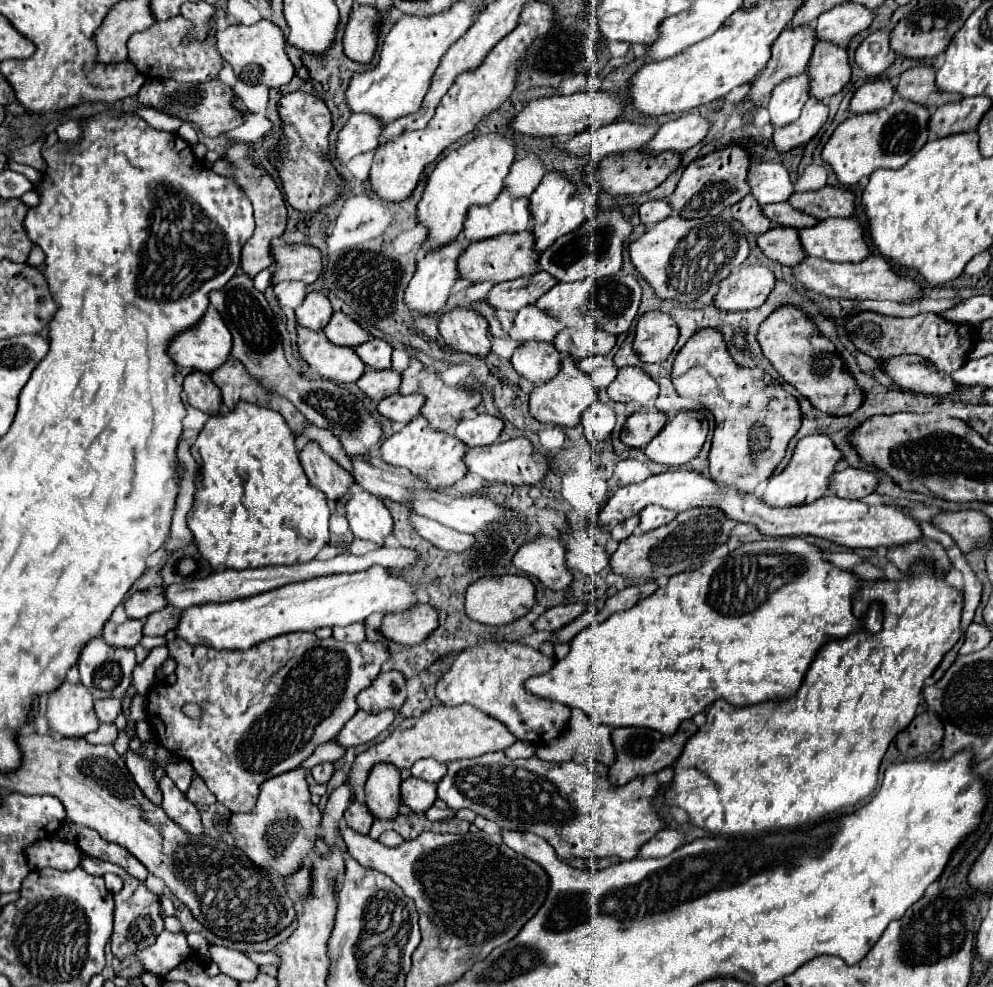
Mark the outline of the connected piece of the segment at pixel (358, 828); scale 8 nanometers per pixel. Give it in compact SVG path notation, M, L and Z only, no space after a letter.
M354 801L346 813L344 813L344 821L350 829L354 829L356 833L362 833L362 835L368 835L370 831L370 825L374 821L374 817L368 813L368 807L360 801Z

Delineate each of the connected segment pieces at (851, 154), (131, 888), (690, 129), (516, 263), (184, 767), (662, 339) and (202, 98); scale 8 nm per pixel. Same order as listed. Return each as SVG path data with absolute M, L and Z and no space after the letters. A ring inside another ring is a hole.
M894 99L888 107L880 111L852 115L844 123L840 123L824 145L822 159L834 169L840 185L856 185L862 177L872 175L876 169L902 167L916 151L920 151L922 145L928 141L928 119L930 111L926 111L926 107L904 103L904 99Z
M84 857L80 865L82 865L88 873L92 873L92 875L116 873L116 875L124 881L122 893L116 893L113 897L115 903L114 924L112 937L110 937L110 939L112 939L112 953L114 953L118 959L126 959L126 957L134 957L138 951L150 947L150 945L156 941L156 935L164 929L158 895L150 893L144 883L140 883L140 881L134 879L134 877L130 877L130 875L128 875L122 867L118 867L118 865L104 863L104 861L98 861L98 859L92 859L92 857Z
M684 115L664 123L656 135L646 143L650 155L660 155L664 151L684 153L686 149L700 143L708 133L708 121L700 115Z
M522 231L522 235L500 235L498 239L470 243L464 249L464 253L458 257L458 273L460 273L460 279L468 279L470 283L482 283L482 281L502 283L502 281L532 275L536 271L536 261L538 261L538 255L534 255L534 249L532 249L532 235L530 231ZM526 249L530 249L532 261L526 261Z
M180 761L180 763L166 763L166 765L160 765L164 771L166 771L166 775L170 775L170 779L176 783L176 787L180 789L180 791L188 791L188 787L190 787L190 781L192 781L192 767L190 767L190 763L188 761Z
M648 311L636 325L634 351L642 363L662 363L672 353L678 341L678 327L670 315L660 311Z
M148 79L140 93L136 95L144 107L154 107L160 113L170 117L178 117L180 121L192 121L206 137L218 137L238 125L244 123L244 117L232 109L230 101L234 97L232 87L222 83L220 79L204 81L204 83L178 83L174 79Z

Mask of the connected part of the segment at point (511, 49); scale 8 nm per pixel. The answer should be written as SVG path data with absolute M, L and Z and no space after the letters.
M530 1L526 7L522 7L520 17L518 17L518 27L506 35L484 59L484 63L468 73L458 75L454 85L448 89L448 93L442 97L436 115L430 119L430 123L420 129L420 131L410 131L406 135L400 135L398 139L382 145L374 153L372 169L370 169L370 185L372 191L390 203L400 203L404 201L416 187L420 173L424 167L432 161L438 159L438 155L444 153L452 143L456 143L460 137L466 133L474 131L478 121L492 113L494 109L504 103L512 89L514 89L514 79L516 79L516 63L522 59L526 53L526 47L538 37L544 35L552 27L552 9L546 3L540 1Z

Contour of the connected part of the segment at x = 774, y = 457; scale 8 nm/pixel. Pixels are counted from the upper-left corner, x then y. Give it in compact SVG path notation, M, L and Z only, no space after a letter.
M698 331L676 355L672 383L680 397L704 401L716 421L710 449L710 479L718 487L734 487L752 493L782 461L788 441L798 433L800 409L796 395L786 393L776 381L768 381L762 369L740 369L718 331Z

